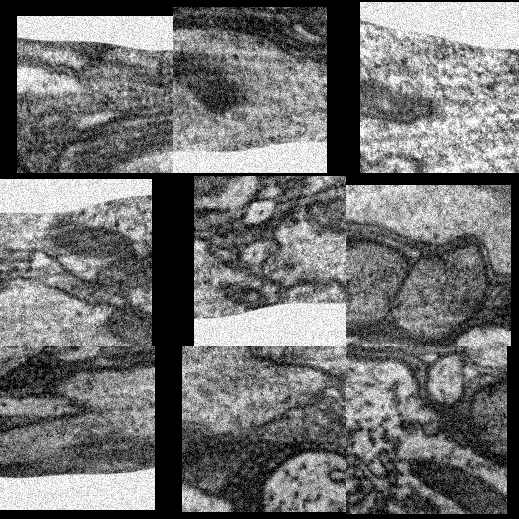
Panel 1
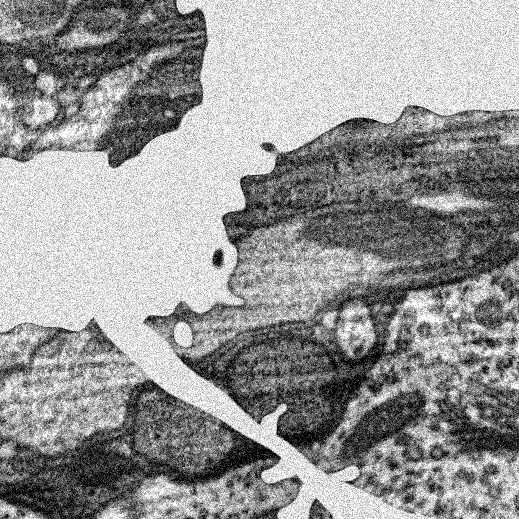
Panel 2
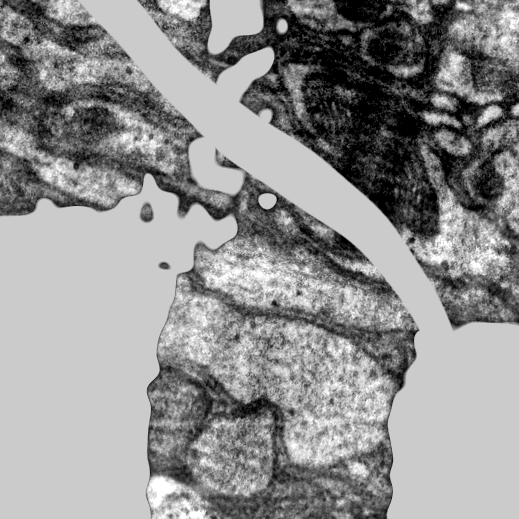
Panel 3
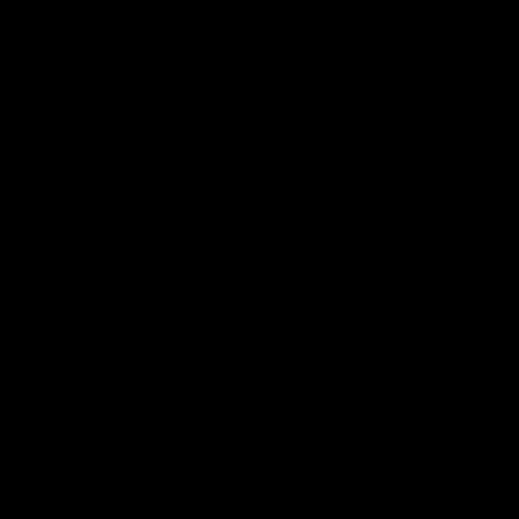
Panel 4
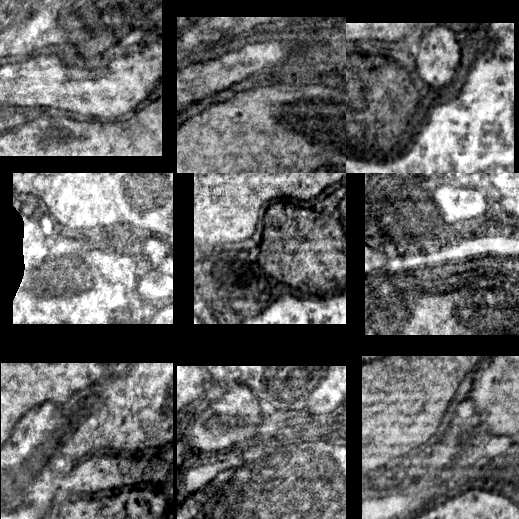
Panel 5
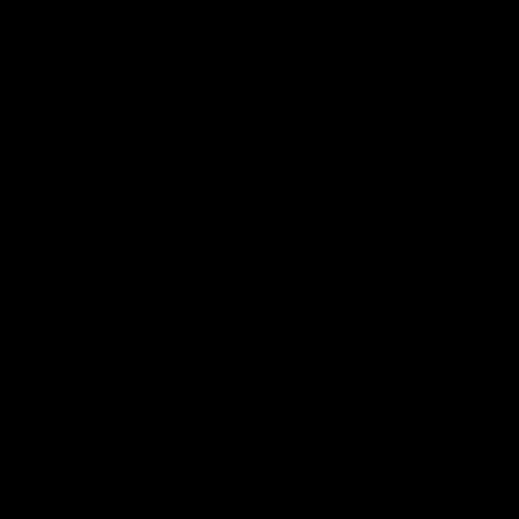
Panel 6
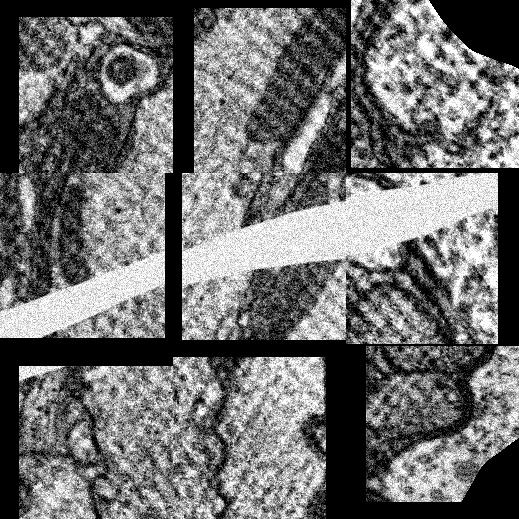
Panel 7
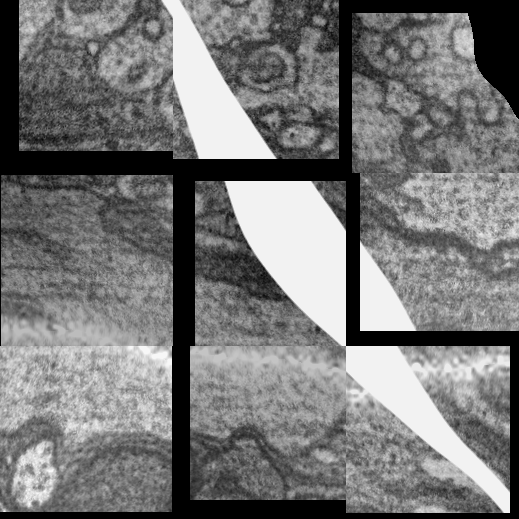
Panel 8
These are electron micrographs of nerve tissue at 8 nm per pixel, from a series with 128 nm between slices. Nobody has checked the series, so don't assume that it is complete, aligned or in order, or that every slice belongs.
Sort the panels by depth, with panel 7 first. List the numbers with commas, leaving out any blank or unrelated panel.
7, 1, 2, 5, 3, 8

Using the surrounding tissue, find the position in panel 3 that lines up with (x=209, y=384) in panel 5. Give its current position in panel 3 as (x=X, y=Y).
(x=434, y=21)

